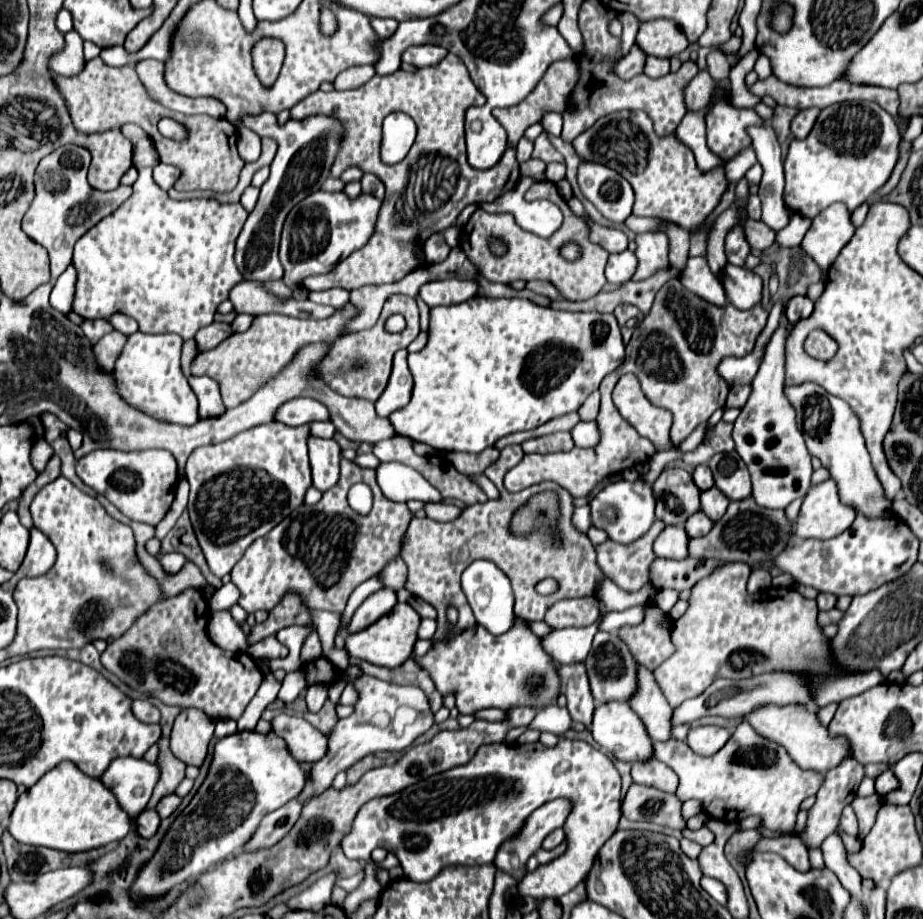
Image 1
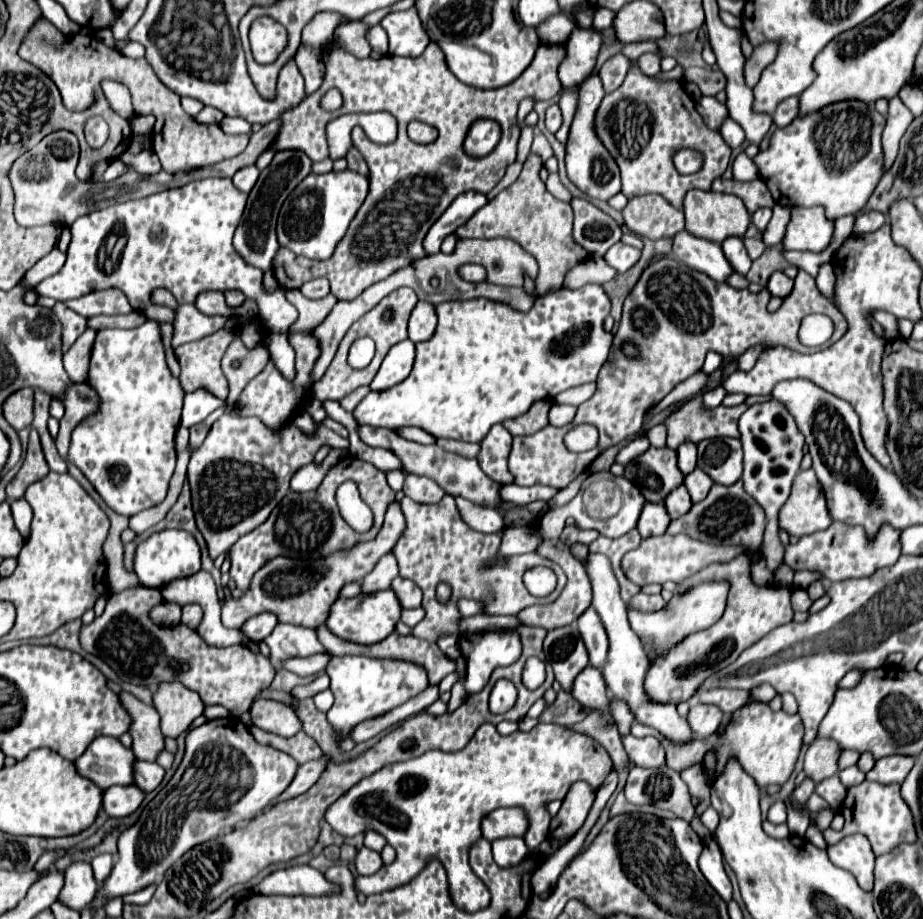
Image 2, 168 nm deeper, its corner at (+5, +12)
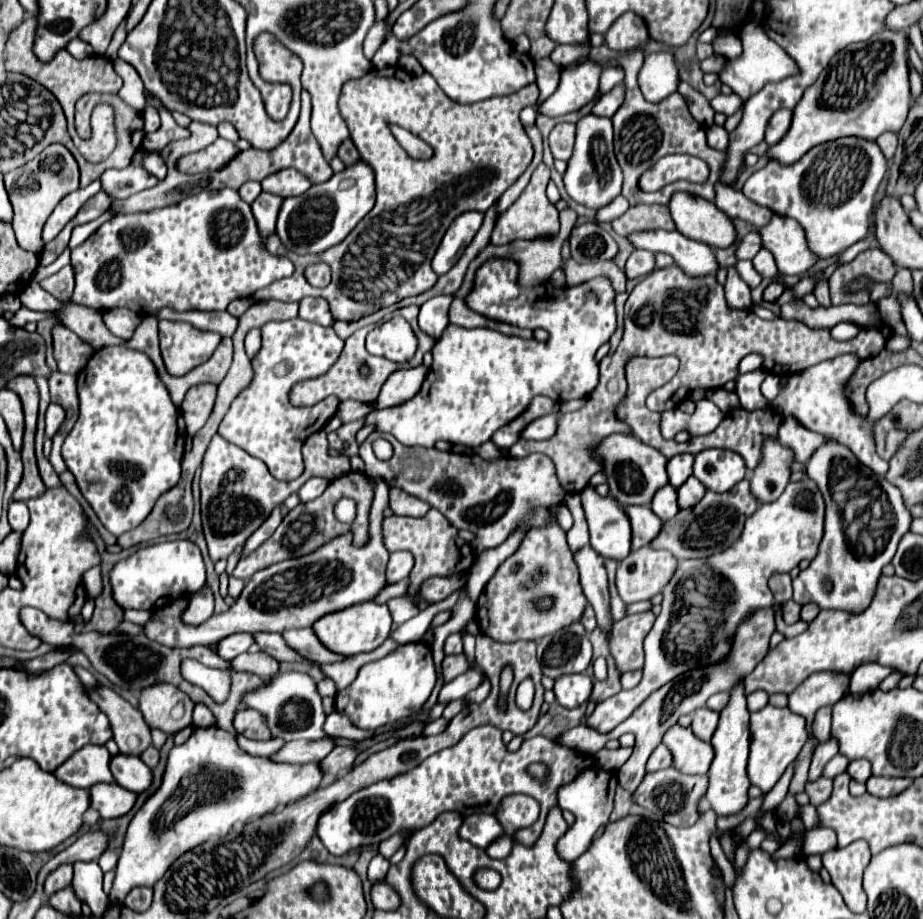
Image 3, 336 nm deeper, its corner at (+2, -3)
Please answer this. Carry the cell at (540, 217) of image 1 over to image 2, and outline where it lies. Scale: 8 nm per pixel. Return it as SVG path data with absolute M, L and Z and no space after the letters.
M463 192L453 200L453 204L441 214L441 218L429 228L423 248L427 254L437 254L443 238L451 232L455 232L461 224L465 224L479 208L487 204L487 196L481 192Z

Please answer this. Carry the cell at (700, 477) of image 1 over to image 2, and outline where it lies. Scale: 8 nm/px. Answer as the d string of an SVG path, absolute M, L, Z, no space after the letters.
M691 442L681 444L677 450L677 460L679 460L679 470L683 474L691 474L697 468L697 446Z

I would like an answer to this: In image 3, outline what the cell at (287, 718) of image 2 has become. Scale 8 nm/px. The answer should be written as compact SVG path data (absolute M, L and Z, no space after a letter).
M240 707L232 721L238 735L244 735L248 739L270 739L270 731L266 731L266 723L262 723L262 715L258 711Z

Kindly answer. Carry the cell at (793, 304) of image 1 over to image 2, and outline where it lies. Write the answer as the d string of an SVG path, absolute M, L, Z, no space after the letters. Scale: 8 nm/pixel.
M775 272L767 282L767 290L771 292L771 296L787 298L791 294L791 290L793 290L793 280L787 278L783 272Z

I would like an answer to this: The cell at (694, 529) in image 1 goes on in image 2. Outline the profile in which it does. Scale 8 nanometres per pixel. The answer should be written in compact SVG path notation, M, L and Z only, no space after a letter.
M683 486L683 488L677 488L675 492L671 492L671 496L667 496L667 500L665 500L665 506L667 506L667 512L669 512L671 520L677 520L683 514L687 514L693 506L687 488Z

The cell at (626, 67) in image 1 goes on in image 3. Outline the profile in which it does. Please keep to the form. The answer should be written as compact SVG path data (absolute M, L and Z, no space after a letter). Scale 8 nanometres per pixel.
M616 85L610 93L602 95L596 105L592 107L592 113L594 115L600 115L600 117L612 117L618 107L622 105L622 99L624 99L624 91L622 91L622 85Z

